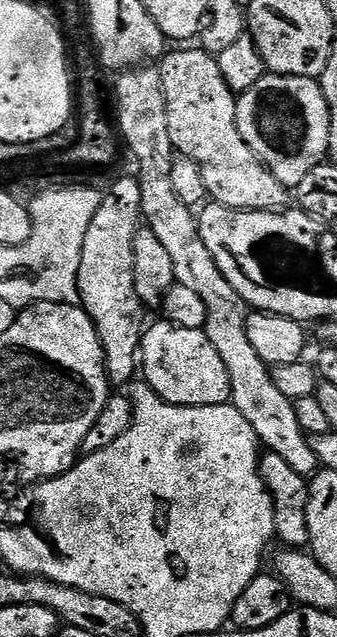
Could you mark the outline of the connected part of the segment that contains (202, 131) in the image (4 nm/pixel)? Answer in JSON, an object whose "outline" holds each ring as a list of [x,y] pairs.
{"outline":[[[190,47],[175,48],[178,49],[175,53],[167,52],[160,61],[162,90],[168,111],[168,135],[172,135],[175,150],[200,166],[200,175],[204,175],[204,187],[213,204],[229,209],[281,210],[287,204],[287,186],[282,185],[276,175],[272,175],[272,171],[268,171],[262,160],[251,151],[248,143],[244,143],[236,123],[236,95],[228,83],[224,83],[224,75],[220,75],[217,56],[201,47],[186,48]]]}

